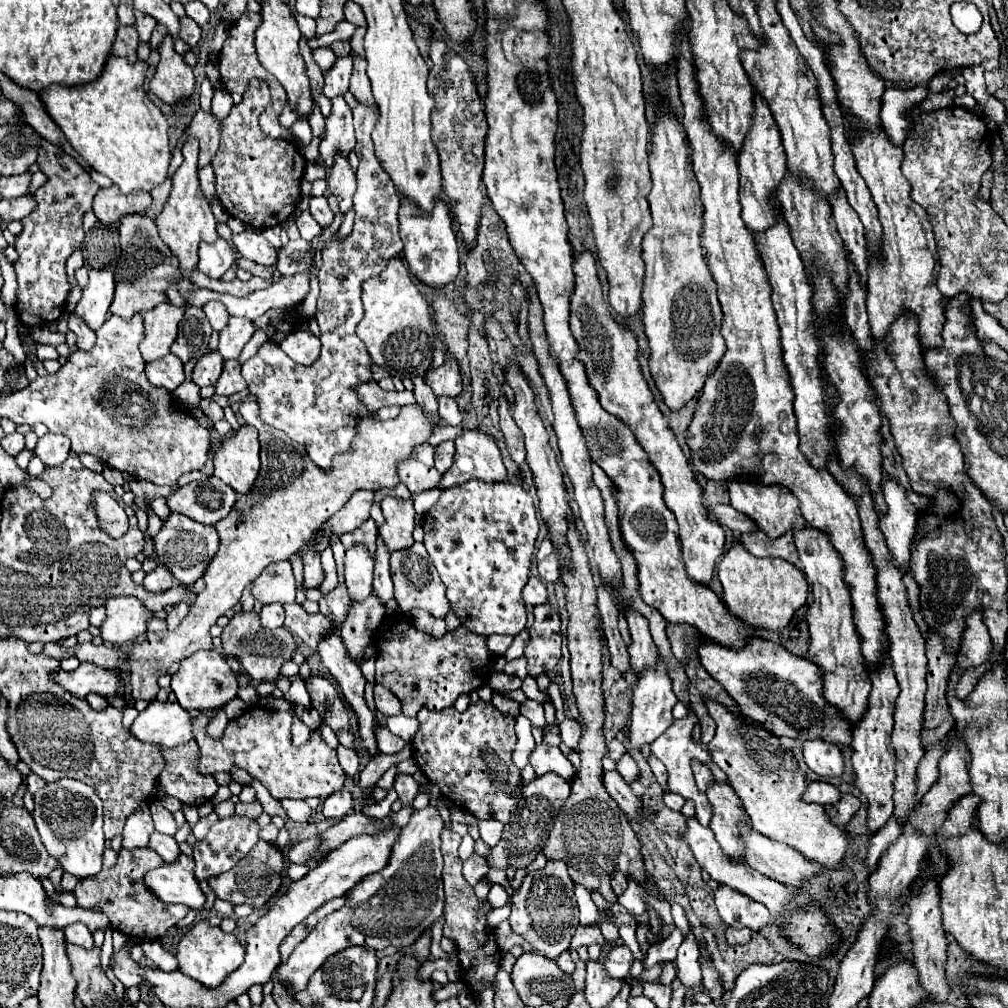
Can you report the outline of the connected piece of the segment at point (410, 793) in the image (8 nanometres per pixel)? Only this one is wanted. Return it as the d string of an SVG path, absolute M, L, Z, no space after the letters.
M403 774L395 778L393 788L397 790L399 800L401 800L403 806L411 806L415 796L417 796L417 792L419 792L419 784L413 780L413 776L403 776Z

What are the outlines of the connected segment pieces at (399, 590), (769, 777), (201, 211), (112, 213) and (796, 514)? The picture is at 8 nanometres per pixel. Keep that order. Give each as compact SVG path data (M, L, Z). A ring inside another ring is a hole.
M415 542L409 550L397 550L391 554L391 578L395 584L395 600L403 612L411 608L425 608L433 616L445 618L451 610L449 600L445 598L445 584L441 582L423 542Z
M705 700L705 706L717 724L715 738L709 742L707 748L713 762L729 776L729 784L741 798L745 812L751 818L753 830L765 834L767 838L773 838L775 842L793 846L811 862L817 862L823 868L845 868L849 836L843 828L833 826L833 822L825 818L823 806L803 800L807 782L797 772L793 754L781 746L779 738L769 736L767 730L763 730L759 724L741 722L719 702Z
M187 138L181 152L183 152L183 164L177 168L177 172L173 176L173 190L171 190L161 214L157 216L157 226L159 226L163 242L179 258L179 266L181 266L183 274L191 274L199 262L199 256L197 256L199 244L215 242L215 238L217 238L217 232L215 232L217 220L211 212L209 200L205 198L205 194L201 192L201 186L199 186L199 176L197 176L199 142L195 138Z
M113 184L109 188L101 188L93 200L93 212L103 224L119 222L127 214L143 214L151 204L151 194L145 190L137 190L133 194L121 194L121 190Z
M733 478L727 482L727 488L729 488L731 506L735 510L743 512L745 516L749 516L751 520L755 520L759 530L763 530L769 538L777 538L777 536L785 534L787 530L791 530L793 526L797 526L797 528L805 526L805 518L801 516L797 496L793 492L789 492L785 486L779 486L779 484L765 486L759 482L749 482L749 478Z

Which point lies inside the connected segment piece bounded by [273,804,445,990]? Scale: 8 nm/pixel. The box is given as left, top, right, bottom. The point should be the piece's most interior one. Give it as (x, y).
(393, 907)

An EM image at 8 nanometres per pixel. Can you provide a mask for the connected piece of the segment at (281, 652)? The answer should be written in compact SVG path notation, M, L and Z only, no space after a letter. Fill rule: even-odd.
M251 610L251 612L235 614L229 620L229 624L223 628L223 634L221 634L221 646L223 646L223 656L235 658L255 682L261 682L261 680L275 682L279 676L281 664L289 660L295 650L295 640L285 628L277 628L273 632L265 630L259 622L259 614Z

